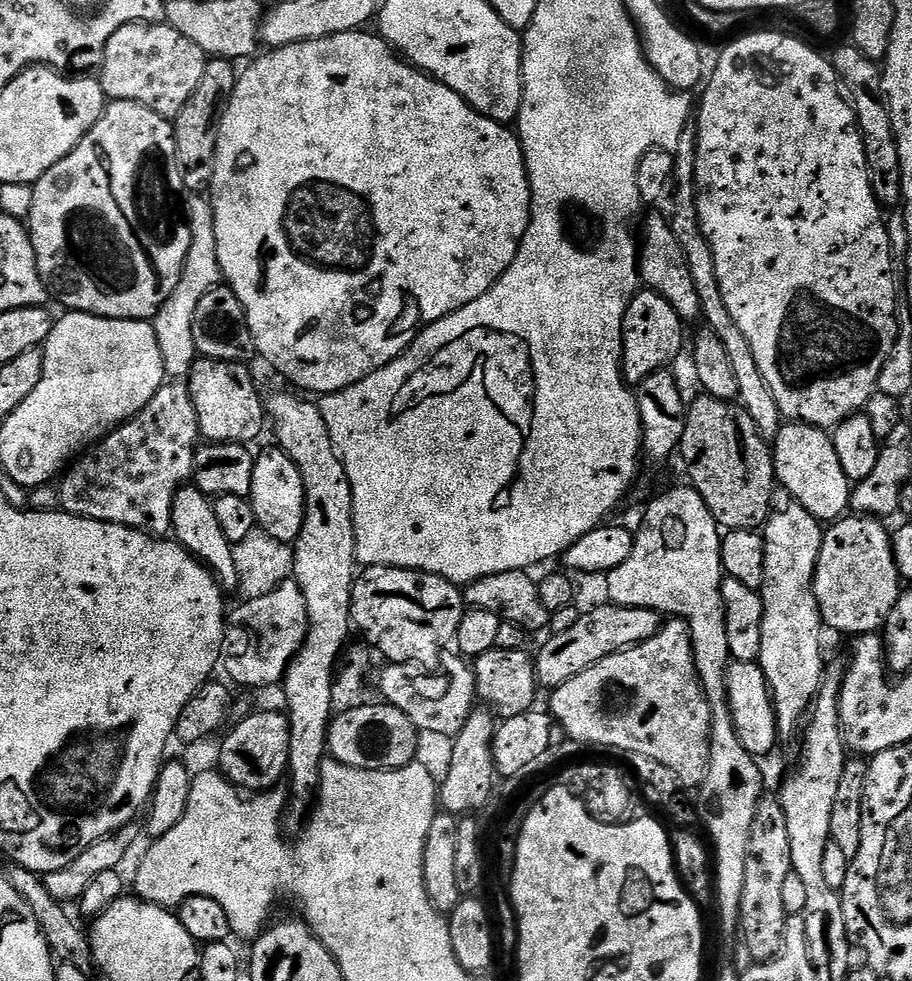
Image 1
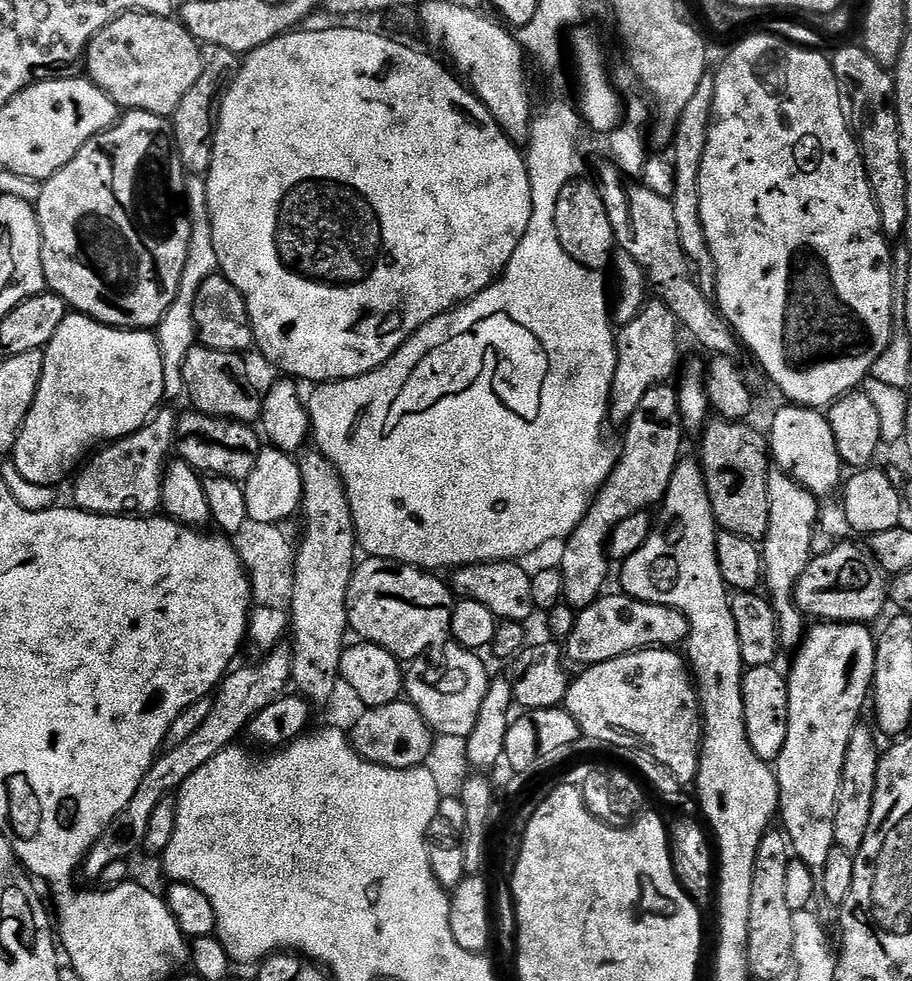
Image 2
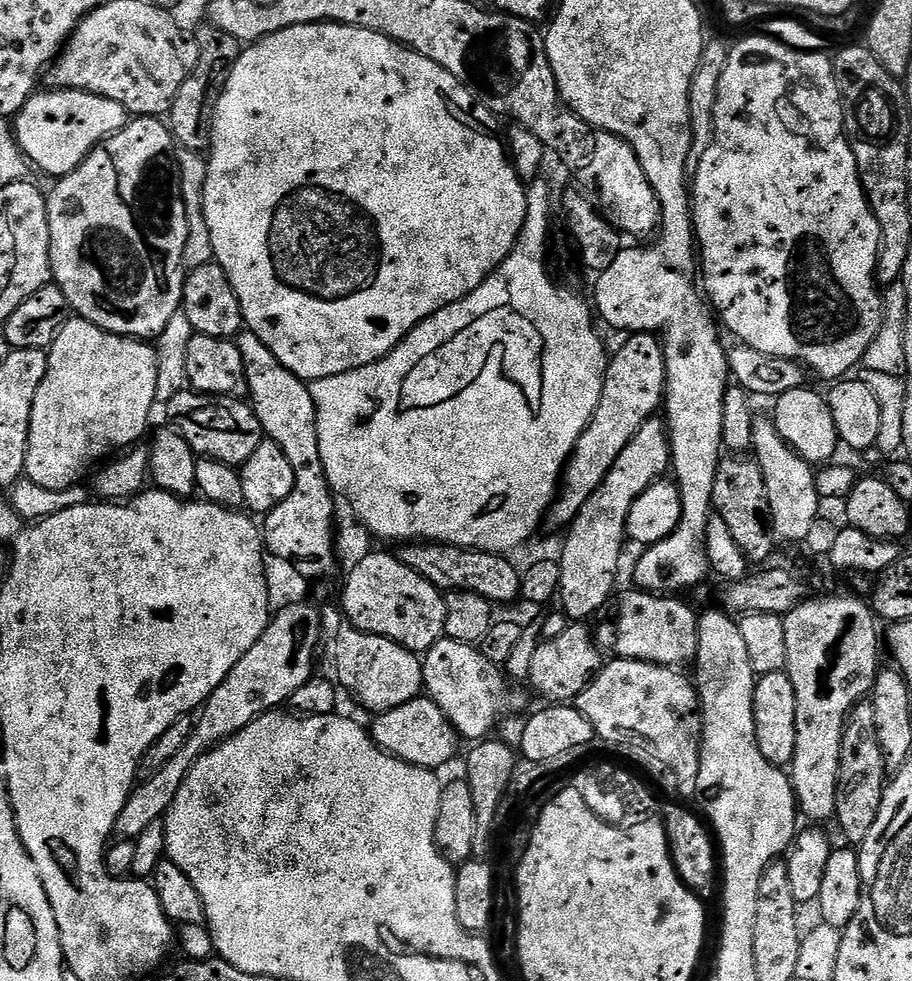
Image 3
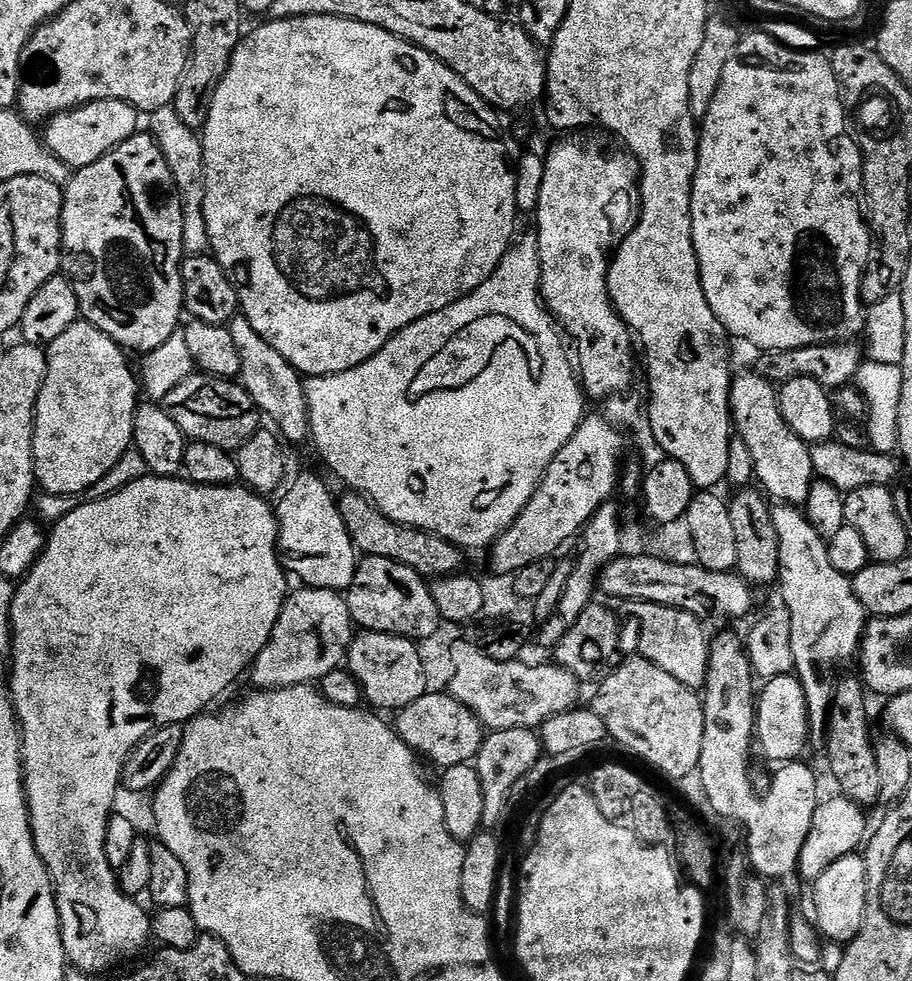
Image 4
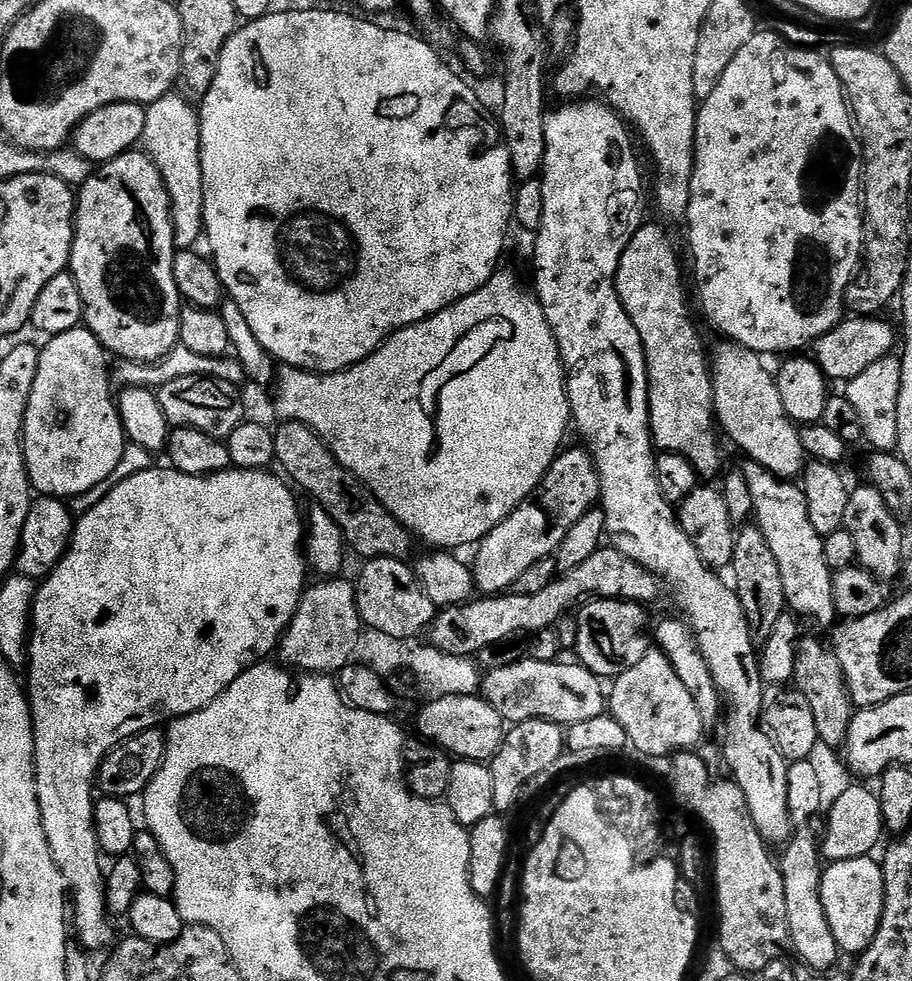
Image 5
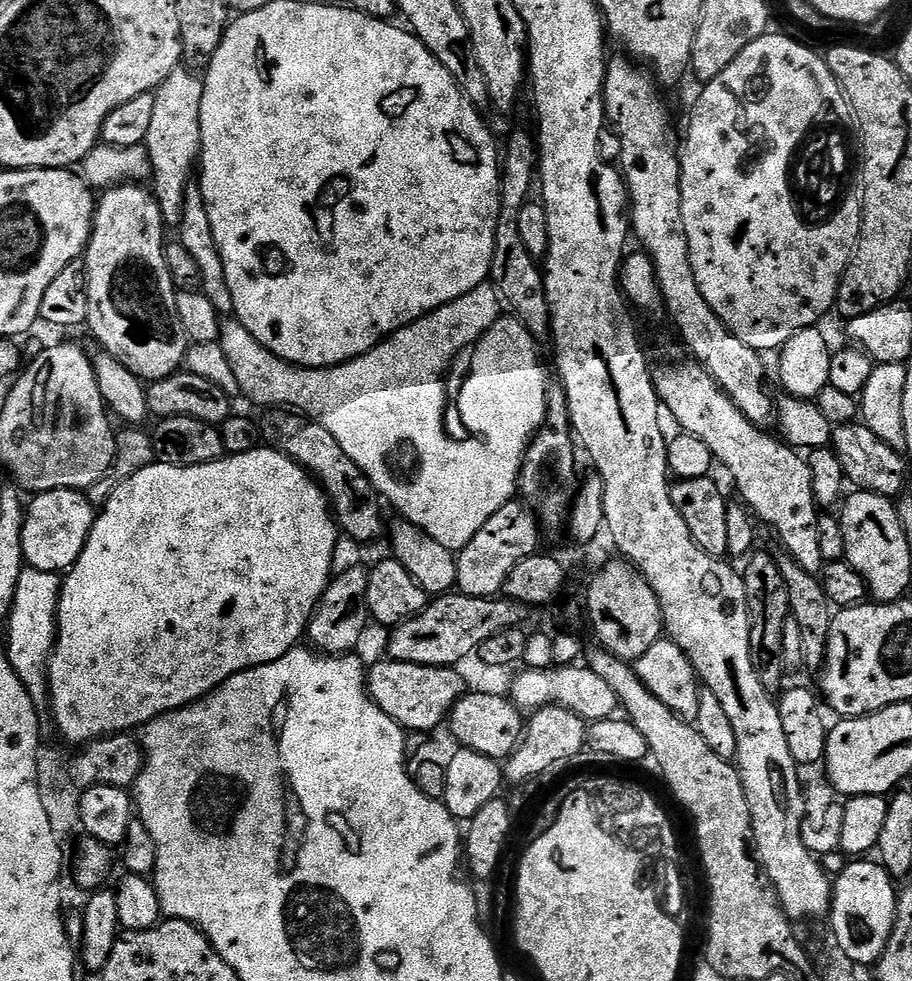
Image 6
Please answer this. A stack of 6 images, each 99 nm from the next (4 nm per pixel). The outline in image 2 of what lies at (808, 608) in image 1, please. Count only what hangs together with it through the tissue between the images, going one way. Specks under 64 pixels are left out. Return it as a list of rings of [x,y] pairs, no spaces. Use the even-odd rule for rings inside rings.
[[[769,471],[768,501],[770,502],[770,526],[762,541],[764,557],[763,587],[776,611],[780,646],[784,650],[800,647],[806,631],[806,617],[796,604],[796,583],[802,578],[802,570],[811,562],[813,554],[810,548],[811,538],[816,526],[820,504],[810,490],[806,490],[787,472]]]

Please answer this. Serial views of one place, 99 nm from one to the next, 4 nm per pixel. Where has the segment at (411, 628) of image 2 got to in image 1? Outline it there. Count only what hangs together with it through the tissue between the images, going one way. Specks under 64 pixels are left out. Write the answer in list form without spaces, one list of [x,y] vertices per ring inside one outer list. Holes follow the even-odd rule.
[[[364,568],[352,583],[352,622],[394,664],[432,664],[456,638],[466,605],[461,589],[446,578],[409,568]]]

